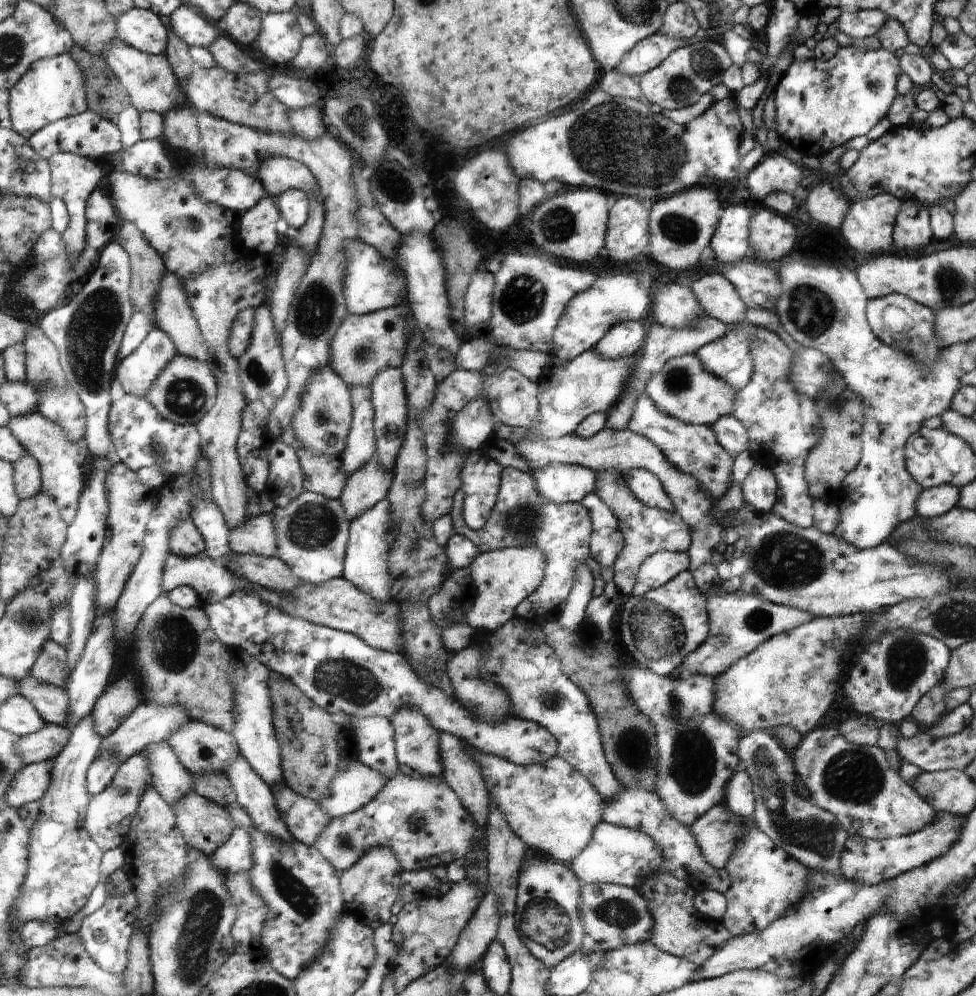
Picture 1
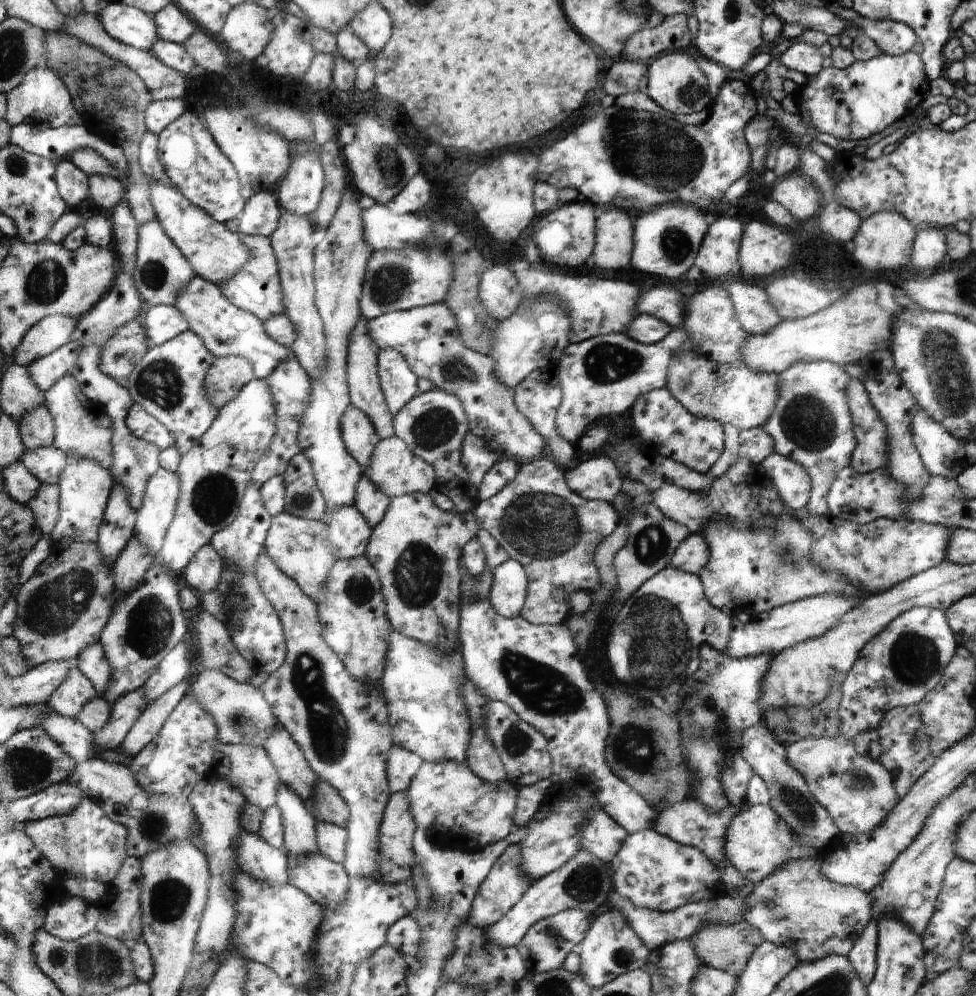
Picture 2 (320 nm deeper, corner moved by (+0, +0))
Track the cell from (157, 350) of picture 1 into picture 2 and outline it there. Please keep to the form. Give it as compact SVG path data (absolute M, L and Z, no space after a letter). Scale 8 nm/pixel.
M188 330L164 344L151 347L129 374L130 398L168 427L173 434L173 446L181 456L200 442L219 416L220 408L211 401L205 386L215 358L202 338Z

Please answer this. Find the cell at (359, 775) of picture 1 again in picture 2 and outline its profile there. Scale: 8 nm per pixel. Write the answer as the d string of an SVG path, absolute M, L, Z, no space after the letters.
M394 745L390 750L387 774L391 794L406 791L424 760L414 751Z

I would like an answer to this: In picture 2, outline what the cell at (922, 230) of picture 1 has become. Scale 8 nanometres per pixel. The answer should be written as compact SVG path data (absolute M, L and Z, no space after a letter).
M934 227L919 228L914 241L913 261L916 268L938 268L946 256L944 231Z

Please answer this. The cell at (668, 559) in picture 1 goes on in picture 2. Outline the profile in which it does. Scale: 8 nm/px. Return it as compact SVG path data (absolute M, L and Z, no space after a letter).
M690 534L678 545L670 565L681 571L698 575L709 562L711 550L702 534Z

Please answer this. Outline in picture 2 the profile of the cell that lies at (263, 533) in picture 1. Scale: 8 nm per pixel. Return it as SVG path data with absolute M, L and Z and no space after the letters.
M283 511L274 515L264 554L288 578L294 579L311 599L318 599L325 592L329 570L337 561L333 550L325 543L325 526L322 521L311 521Z

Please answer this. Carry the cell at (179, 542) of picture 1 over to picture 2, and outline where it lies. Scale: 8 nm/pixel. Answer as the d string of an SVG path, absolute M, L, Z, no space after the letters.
M210 544L204 546L182 571L186 584L200 593L218 590L224 562Z

